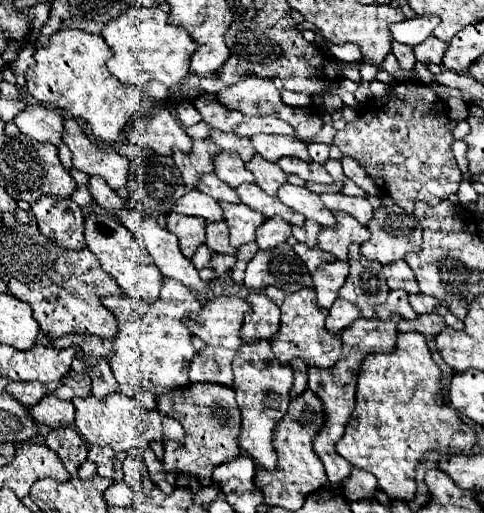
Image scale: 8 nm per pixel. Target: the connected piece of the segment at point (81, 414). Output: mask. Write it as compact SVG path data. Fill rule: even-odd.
M120 392L110 394L104 400L96 400L94 396L88 398L74 398L76 406L76 428L82 440L90 446L108 446L114 452L126 452L130 448L146 450L152 440L182 440L184 428L174 418L164 418L158 410L146 410L136 398L128 398Z

